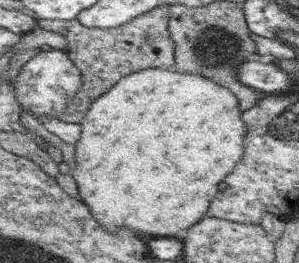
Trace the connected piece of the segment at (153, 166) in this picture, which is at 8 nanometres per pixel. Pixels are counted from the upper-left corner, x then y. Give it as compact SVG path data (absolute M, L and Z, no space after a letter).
M148 69L144 71L136 71L134 74L120 79L116 86L110 92L99 96L92 104L83 122L83 136L78 144L78 154L76 156L76 166L72 168L72 176L76 178L78 186L80 186L80 194L84 196L84 202L90 206L92 214L98 218L98 222L102 222L110 232L116 232L116 228L120 226L128 226L134 228L136 232L142 234L154 234L155 236L172 236L180 237L186 230L196 224L204 212L208 210L210 200L214 198L214 194L218 192L218 184L222 182L222 178L234 168L234 164L242 158L244 154L244 141L247 126L242 119L242 110L239 108L239 99L232 91L229 91L222 84L214 82L202 75L196 74L178 74L171 69Z

